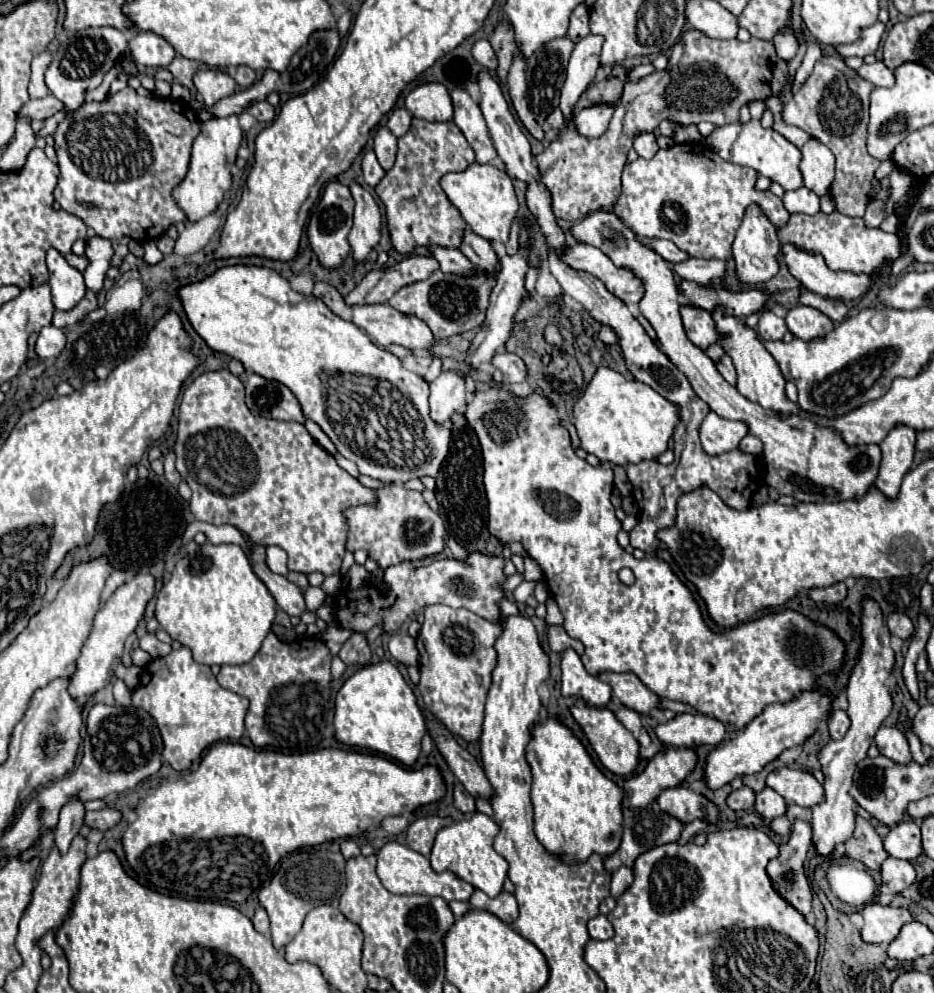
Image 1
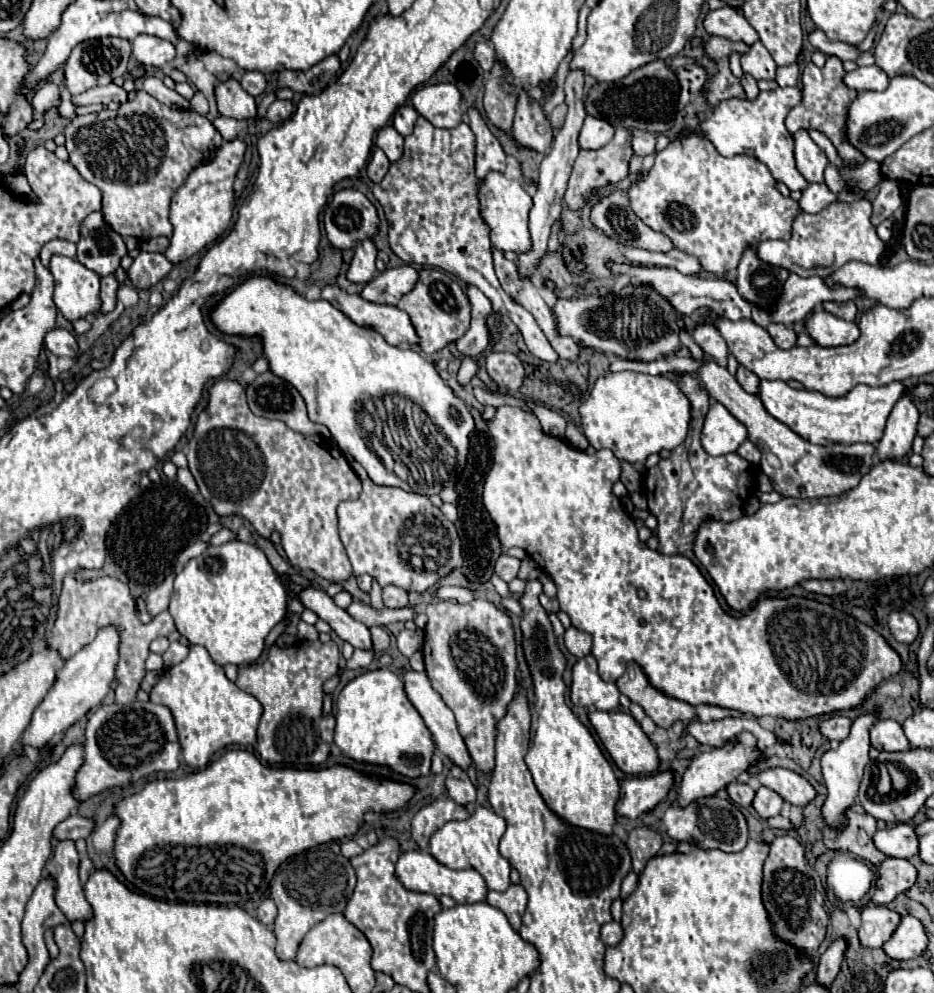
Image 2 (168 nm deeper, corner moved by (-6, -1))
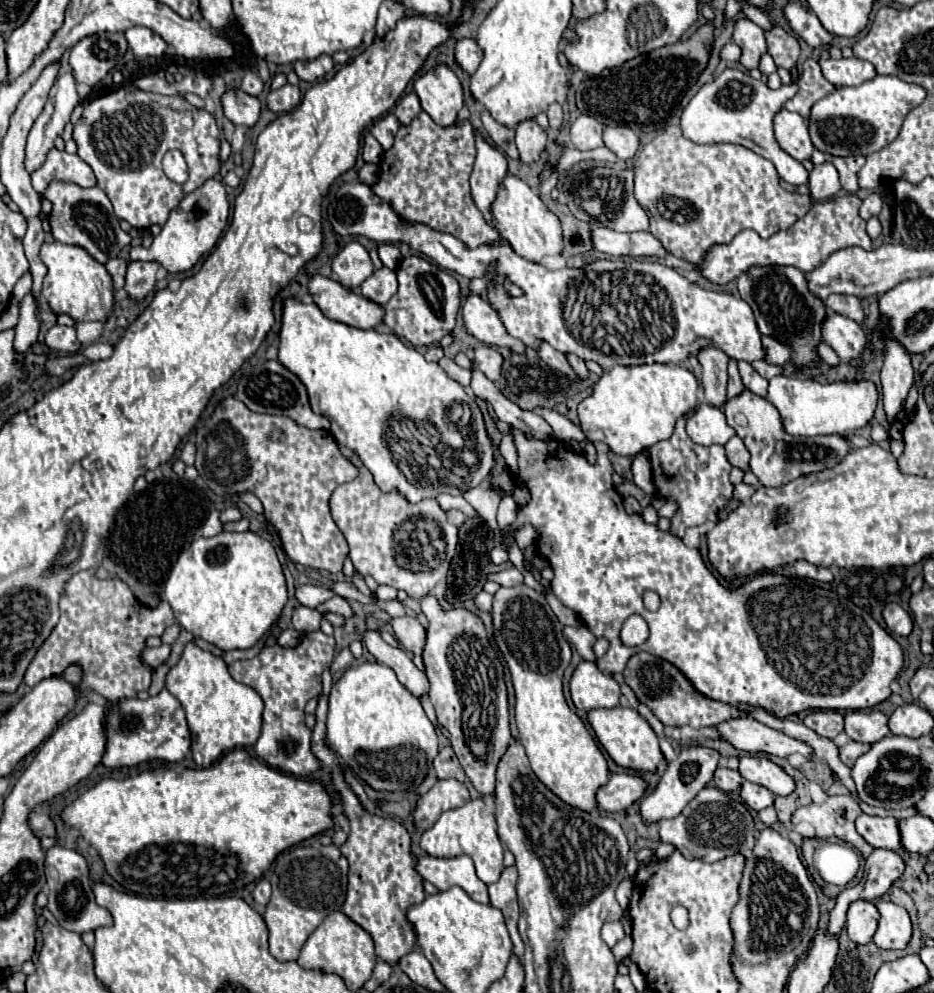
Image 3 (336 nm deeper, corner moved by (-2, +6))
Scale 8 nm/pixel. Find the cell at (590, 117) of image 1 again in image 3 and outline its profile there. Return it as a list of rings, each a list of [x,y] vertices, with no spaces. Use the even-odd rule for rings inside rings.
[[[582,113],[574,123],[572,123],[572,129],[570,129],[570,137],[572,137],[572,143],[578,147],[578,149],[594,149],[594,147],[600,147],[604,145],[602,141],[602,131],[604,131],[604,125],[600,121],[596,121],[594,117]]]

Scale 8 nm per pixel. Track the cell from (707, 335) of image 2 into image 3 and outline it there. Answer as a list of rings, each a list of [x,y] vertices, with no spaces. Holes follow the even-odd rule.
[[[704,347],[698,351],[698,361],[702,365],[702,387],[706,391],[706,401],[710,405],[722,407],[726,401],[726,383],[728,383],[728,357],[720,349]]]

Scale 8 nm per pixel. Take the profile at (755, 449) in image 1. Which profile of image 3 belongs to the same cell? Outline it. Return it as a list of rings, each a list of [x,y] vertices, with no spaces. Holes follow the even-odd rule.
[[[734,435],[726,445],[726,455],[728,455],[728,461],[734,465],[734,467],[742,467],[742,469],[748,469],[748,461],[750,461],[750,453],[744,445],[744,441]]]

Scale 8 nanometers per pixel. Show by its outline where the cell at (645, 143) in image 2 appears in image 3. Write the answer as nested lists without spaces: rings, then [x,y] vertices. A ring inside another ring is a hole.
[[[606,127],[604,143],[618,159],[632,159],[640,149],[640,139],[630,127]]]

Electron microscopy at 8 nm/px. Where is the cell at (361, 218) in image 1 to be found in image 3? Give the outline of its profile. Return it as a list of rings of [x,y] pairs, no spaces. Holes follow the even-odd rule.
[[[358,241],[348,243],[332,261],[332,271],[346,287],[358,287],[374,271],[370,255]]]

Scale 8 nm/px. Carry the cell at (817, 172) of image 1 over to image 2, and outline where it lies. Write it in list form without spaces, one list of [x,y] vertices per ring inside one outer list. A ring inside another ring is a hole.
[[[798,130],[792,134],[794,138],[794,158],[800,174],[808,182],[824,182],[824,168],[828,164],[828,158],[822,148],[816,146],[816,142],[810,138],[806,130]]]

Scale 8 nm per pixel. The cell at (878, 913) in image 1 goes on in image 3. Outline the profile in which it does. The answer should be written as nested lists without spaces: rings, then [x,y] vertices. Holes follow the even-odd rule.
[[[854,901],[848,909],[848,937],[854,943],[870,943],[878,929],[880,913],[872,901]]]

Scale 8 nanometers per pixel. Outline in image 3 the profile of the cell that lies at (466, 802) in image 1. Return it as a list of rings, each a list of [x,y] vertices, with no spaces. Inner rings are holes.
[[[444,747],[438,753],[438,757],[434,759],[434,771],[436,771],[438,779],[450,779],[452,777],[452,779],[458,779],[462,783],[466,781],[466,773],[460,767],[460,763],[458,763],[452,747]]]

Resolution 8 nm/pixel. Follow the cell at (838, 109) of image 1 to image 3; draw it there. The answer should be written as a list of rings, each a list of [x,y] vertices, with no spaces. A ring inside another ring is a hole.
[[[806,59],[802,73],[798,77],[798,93],[784,105],[788,111],[800,113],[804,119],[810,119],[810,109],[822,97],[834,93],[836,87],[822,75],[816,59]]]

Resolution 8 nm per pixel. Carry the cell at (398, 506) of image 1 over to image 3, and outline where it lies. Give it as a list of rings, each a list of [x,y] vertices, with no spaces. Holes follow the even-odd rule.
[[[366,467],[354,481],[336,487],[330,499],[332,519],[350,547],[350,559],[360,575],[372,575],[376,583],[404,589],[408,597],[426,597],[446,577],[458,545],[458,529],[446,519],[436,499],[410,503],[402,493],[384,493]]]

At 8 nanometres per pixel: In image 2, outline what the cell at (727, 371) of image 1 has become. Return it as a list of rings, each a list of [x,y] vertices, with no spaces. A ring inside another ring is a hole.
[[[738,368],[736,372],[736,380],[740,382],[740,386],[748,392],[748,394],[758,394],[758,384],[760,384],[760,378],[754,376],[754,372],[750,372],[748,368]]]

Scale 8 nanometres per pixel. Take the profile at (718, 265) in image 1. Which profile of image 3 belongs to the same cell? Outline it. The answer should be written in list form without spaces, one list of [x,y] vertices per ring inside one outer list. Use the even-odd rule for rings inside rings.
[[[592,229],[594,249],[614,259],[618,257],[666,257],[668,251],[652,233],[614,233],[612,229]]]

